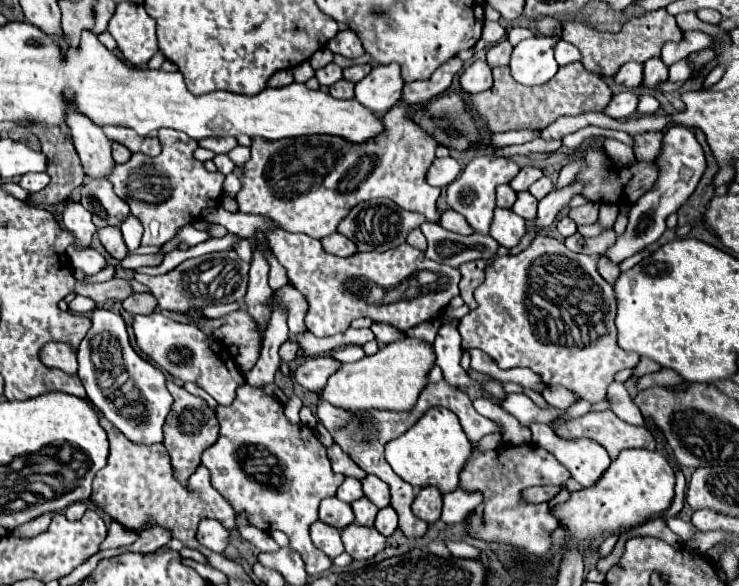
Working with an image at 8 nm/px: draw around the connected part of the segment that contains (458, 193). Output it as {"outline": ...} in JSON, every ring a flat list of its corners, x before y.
{"outline":[[490,155,474,157,466,165,462,175,448,185,448,205,454,211,462,213,466,221,474,227,475,232,486,235,492,222,492,213,496,209,496,187,502,183,510,183,519,171,520,167,514,161,508,161,504,157,490,157]]}

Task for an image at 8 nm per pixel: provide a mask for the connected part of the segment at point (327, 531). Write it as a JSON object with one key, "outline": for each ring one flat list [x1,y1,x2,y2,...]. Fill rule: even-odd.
{"outline":[[316,521,312,527,310,527,310,537,312,537,312,543,324,551,330,559,338,557,342,551,344,551,344,545,340,541,340,531,322,523,322,521]]}

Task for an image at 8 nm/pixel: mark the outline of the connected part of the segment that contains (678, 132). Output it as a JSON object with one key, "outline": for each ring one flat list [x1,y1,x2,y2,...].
{"outline":[[674,125,666,131,664,151,660,157,656,157,656,163,660,165,660,177,656,181,656,187,652,191,648,191,646,195,642,195,642,199,638,199,638,203,630,209,630,221,628,221,626,231,622,235,618,235,616,243,610,249,606,249,606,253,604,253,604,257,608,257,616,265,620,265,624,259,640,253,650,243,658,241,658,237,666,229,666,217,670,213,678,211,678,207,690,197,690,193,696,189,696,185,706,169,706,159,704,159,702,147,696,141,694,133,684,125]]}

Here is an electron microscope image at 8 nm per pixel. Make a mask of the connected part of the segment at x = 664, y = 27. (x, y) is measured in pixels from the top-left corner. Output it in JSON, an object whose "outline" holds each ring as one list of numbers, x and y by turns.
{"outline":[[658,9,654,13,646,13,646,17,628,21,622,27,622,33,616,33,616,35,598,33,590,27,578,25,578,23,570,23,562,31,562,39,580,49,582,63,586,65,586,69,590,69,594,73,602,73,602,77,606,77,606,79,614,77,618,73,618,69,628,61,644,63,650,57,656,57,666,41,680,41,682,35,683,32,676,25,676,19,666,9]]}

